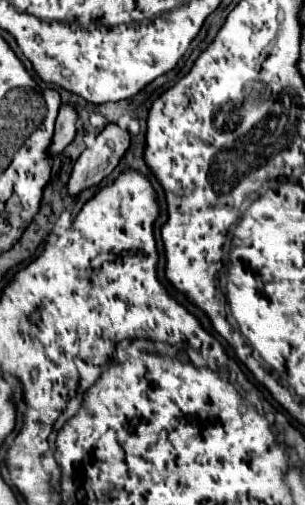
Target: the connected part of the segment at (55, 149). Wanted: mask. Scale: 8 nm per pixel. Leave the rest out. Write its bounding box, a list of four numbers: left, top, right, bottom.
[48,105,78,157]

